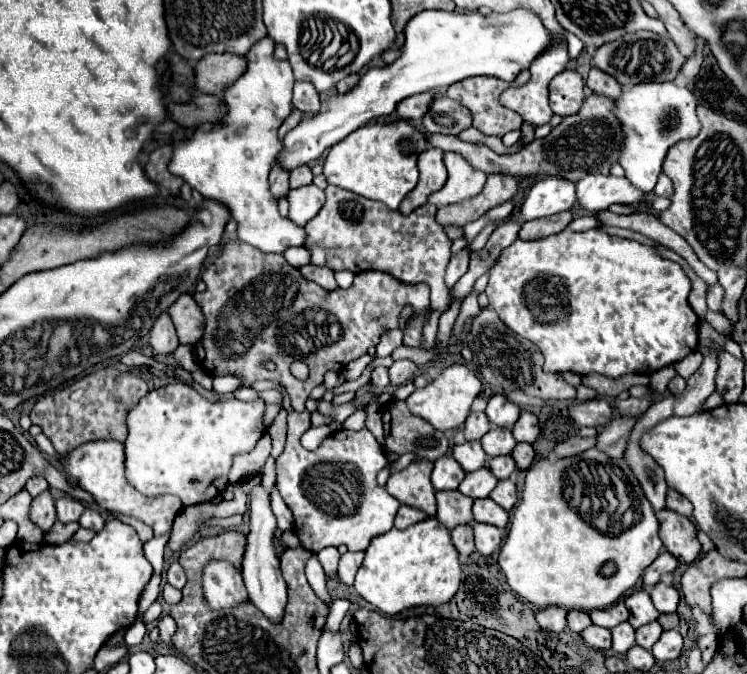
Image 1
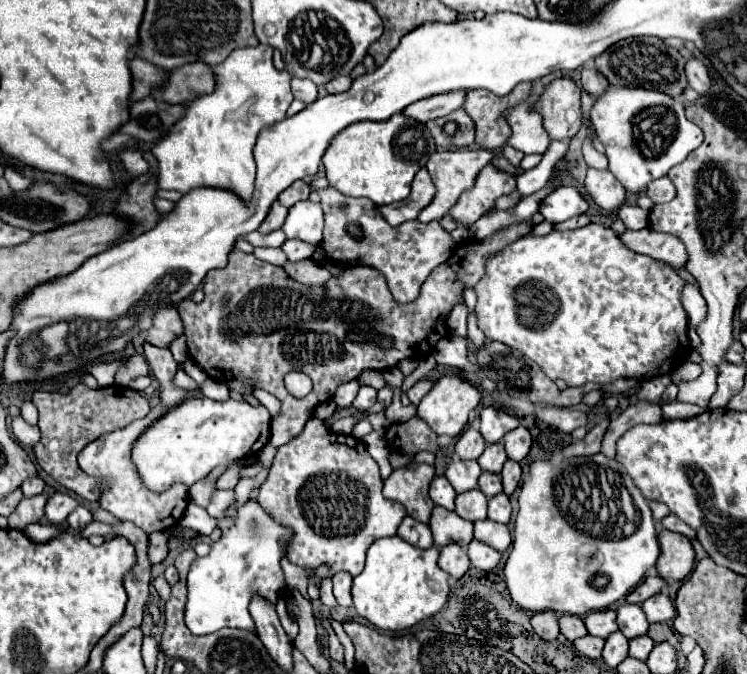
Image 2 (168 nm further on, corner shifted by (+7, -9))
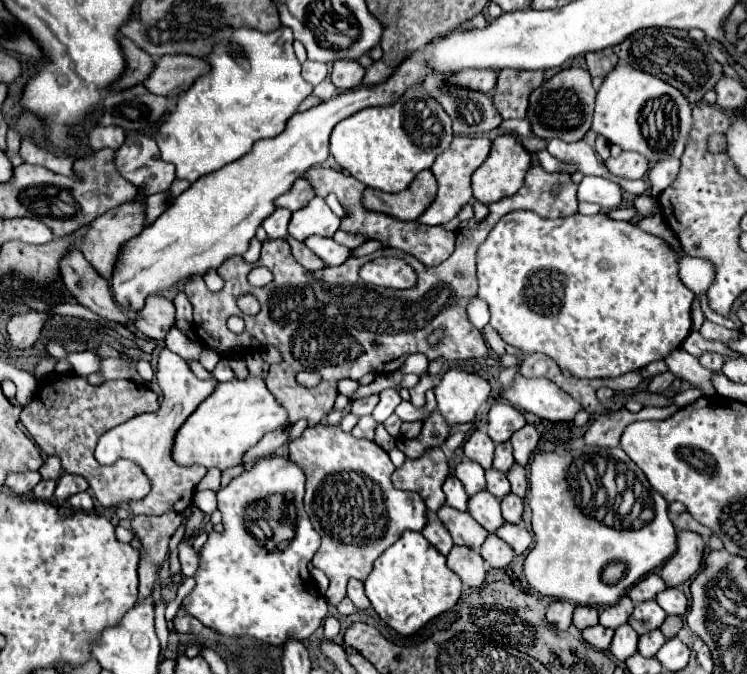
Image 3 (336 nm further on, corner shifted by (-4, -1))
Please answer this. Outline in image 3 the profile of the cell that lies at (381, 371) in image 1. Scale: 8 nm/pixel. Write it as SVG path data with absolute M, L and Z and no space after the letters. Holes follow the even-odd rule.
M370 395L370 397L362 397L362 399L356 399L354 403L352 403L352 413L356 413L358 417L364 417L364 415L370 415L372 413L372 409L376 407L376 403L378 403L378 395Z

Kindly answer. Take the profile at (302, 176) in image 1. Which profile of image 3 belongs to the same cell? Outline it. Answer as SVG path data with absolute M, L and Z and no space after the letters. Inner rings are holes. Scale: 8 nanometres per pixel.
M300 177L286 195L282 195L280 199L276 199L276 207L286 207L290 211L296 211L296 209L302 209L304 205L308 205L308 201L314 195L316 193L314 193L312 183L308 179L304 179L304 177Z

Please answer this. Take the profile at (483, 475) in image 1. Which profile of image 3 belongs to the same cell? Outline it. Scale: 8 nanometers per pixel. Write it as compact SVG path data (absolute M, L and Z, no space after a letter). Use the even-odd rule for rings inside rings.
M480 491L470 497L468 501L468 513L490 533L494 533L502 523L502 513L500 513L500 499L494 497L490 491Z

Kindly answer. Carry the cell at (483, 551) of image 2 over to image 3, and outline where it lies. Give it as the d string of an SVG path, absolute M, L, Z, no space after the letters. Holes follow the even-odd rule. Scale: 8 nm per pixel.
M488 535L486 541L482 543L480 547L480 555L484 557L484 561L494 567L494 569L500 569L500 567L506 567L512 559L514 559L514 551L508 543L504 543L500 537L496 535Z

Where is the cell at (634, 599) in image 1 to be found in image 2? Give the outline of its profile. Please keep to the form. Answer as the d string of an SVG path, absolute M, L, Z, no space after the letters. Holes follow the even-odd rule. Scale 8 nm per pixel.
M623 603L617 609L617 625L619 625L619 631L627 639L647 635L647 629L649 629L649 621L647 621L641 605L629 605L629 603Z

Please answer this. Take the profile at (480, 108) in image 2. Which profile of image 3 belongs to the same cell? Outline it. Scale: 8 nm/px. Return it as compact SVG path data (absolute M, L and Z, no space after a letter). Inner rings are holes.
M500 71L492 103L502 119L524 119L528 97L544 85L544 71Z

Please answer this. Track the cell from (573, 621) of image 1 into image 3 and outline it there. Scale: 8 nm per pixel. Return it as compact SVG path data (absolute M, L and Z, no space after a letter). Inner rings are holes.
M578 605L574 609L574 627L576 629L586 629L586 627L592 627L592 625L598 625L598 611L594 607L584 607L584 605Z

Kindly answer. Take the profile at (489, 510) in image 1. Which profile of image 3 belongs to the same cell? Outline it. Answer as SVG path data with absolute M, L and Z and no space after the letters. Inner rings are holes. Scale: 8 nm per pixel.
M504 523L500 529L496 529L496 535L502 541L506 541L518 555L522 555L530 547L530 543L532 543L530 533L524 527L514 525L514 523Z

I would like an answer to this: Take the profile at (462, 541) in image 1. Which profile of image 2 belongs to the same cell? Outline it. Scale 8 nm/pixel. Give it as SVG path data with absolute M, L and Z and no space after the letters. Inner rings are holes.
M455 543L439 547L439 567L449 573L453 579L461 579L467 569L469 569L469 557L467 557L467 549L459 547Z

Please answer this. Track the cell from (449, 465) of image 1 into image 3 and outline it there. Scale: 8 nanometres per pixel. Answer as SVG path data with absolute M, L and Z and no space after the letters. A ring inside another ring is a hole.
M450 475L444 481L444 493L446 493L446 505L458 509L458 511L466 511L466 503L468 503L468 495L464 491L464 485L460 483L458 477Z

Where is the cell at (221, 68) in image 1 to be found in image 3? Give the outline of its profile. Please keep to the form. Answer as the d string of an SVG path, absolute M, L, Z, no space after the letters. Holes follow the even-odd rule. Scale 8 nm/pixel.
M164 55L144 85L164 97L178 97L192 87L192 83L210 71L208 61L190 55Z

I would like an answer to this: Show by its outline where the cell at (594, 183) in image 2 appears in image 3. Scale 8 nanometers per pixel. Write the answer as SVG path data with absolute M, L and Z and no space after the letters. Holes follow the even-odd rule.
M622 151L620 157L610 157L606 161L606 167L620 179L642 179L648 171L648 161L634 151Z

